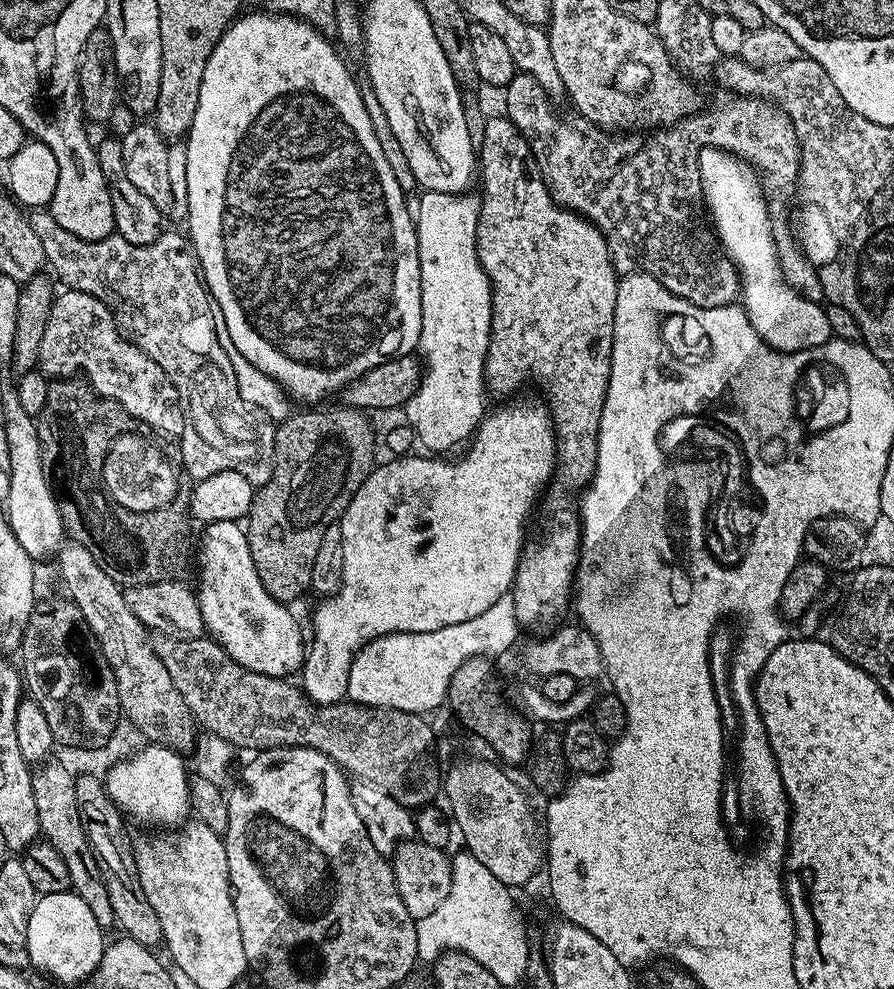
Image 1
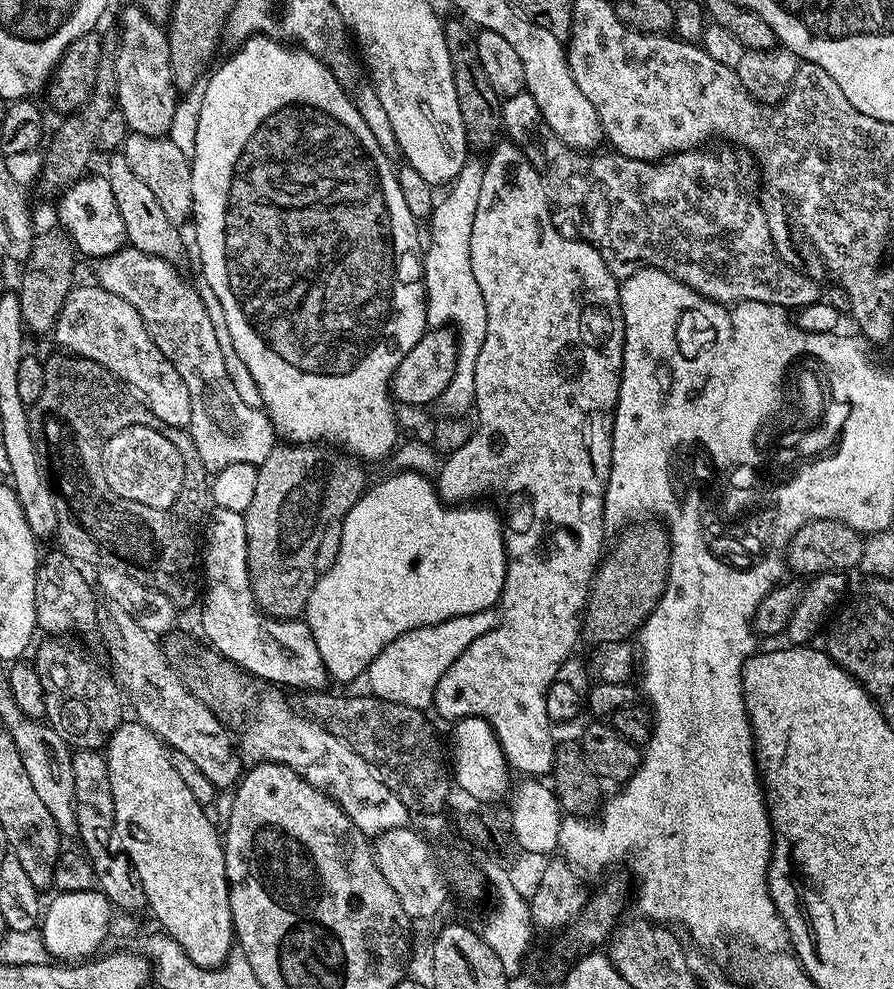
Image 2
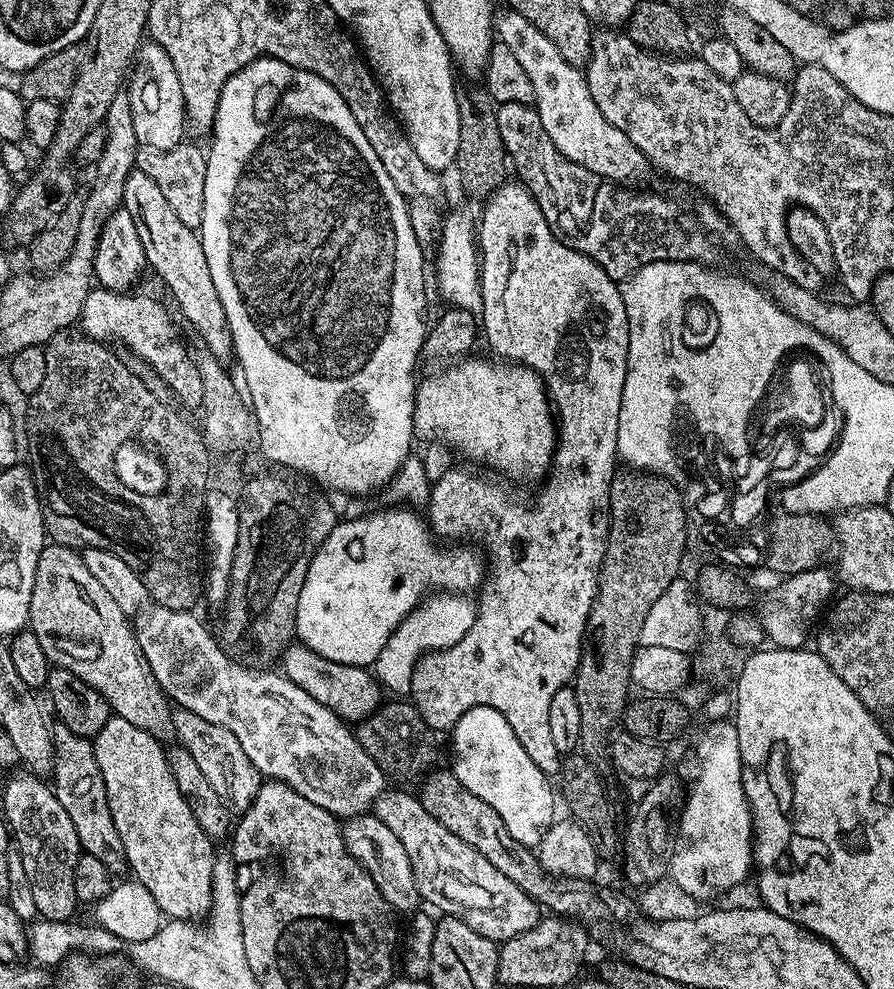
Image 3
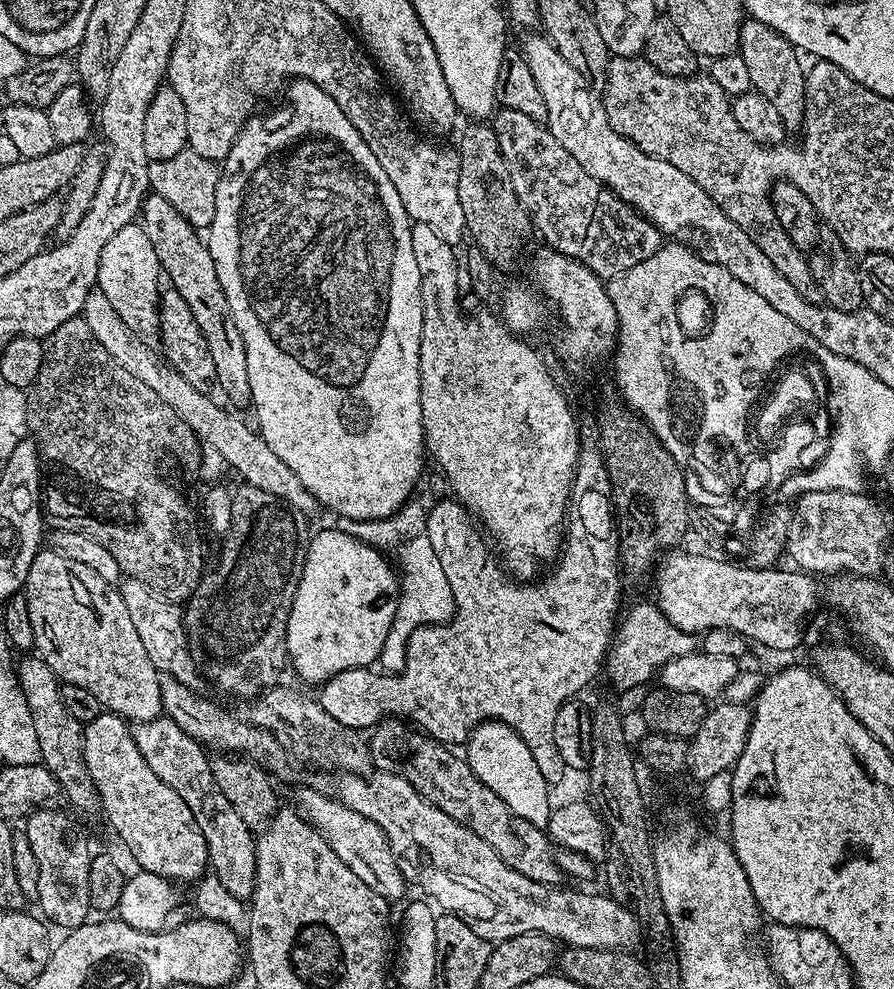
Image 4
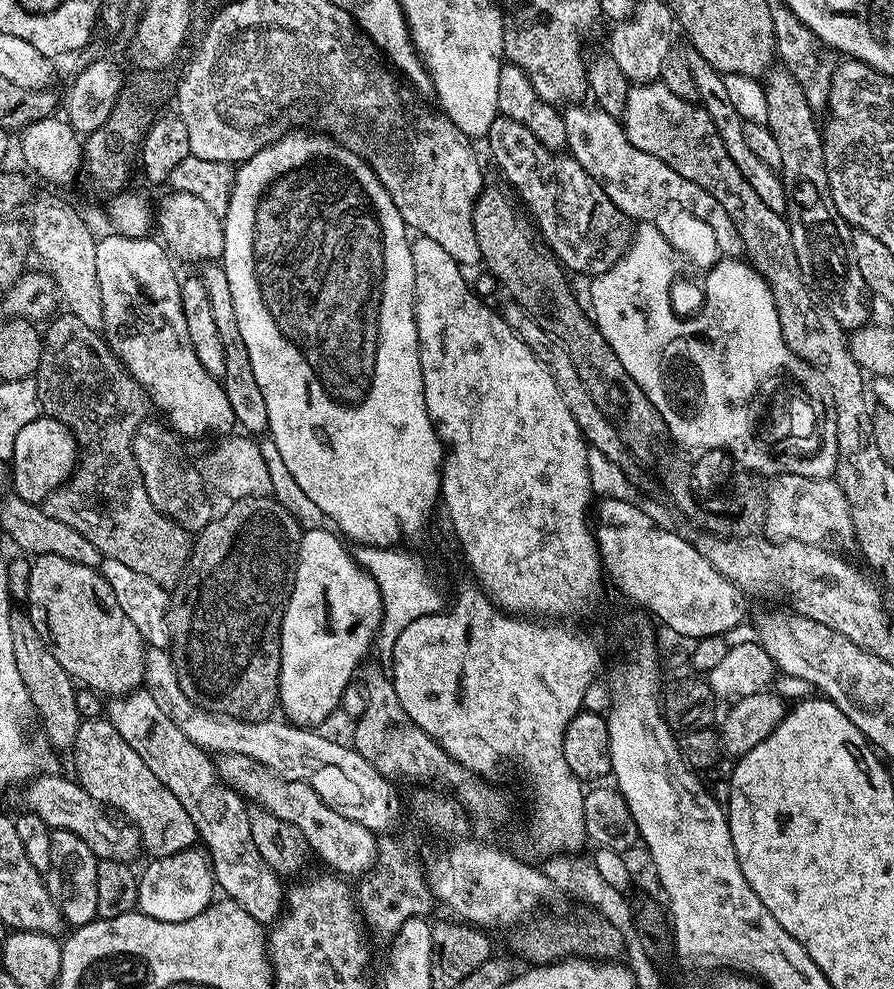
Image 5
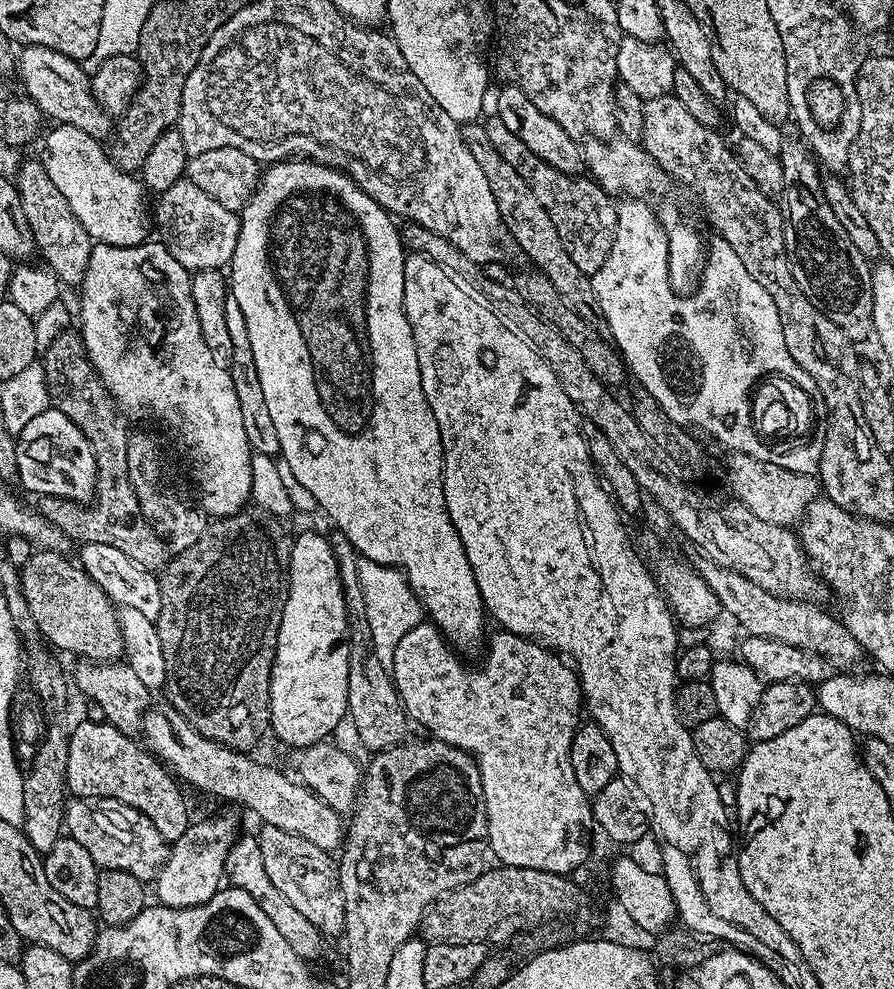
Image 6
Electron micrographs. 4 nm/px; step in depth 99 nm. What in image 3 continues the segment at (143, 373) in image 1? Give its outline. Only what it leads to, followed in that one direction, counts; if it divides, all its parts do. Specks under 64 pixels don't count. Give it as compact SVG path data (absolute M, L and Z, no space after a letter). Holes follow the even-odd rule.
M93 287L80 311L79 327L91 340L113 342L125 340L128 348L136 356L141 356L162 379L168 388L185 404L194 410L202 402L202 378L200 369L188 357L184 348L172 341L172 328L168 325L168 316L156 300L148 296L132 296L128 292L112 292L109 288Z

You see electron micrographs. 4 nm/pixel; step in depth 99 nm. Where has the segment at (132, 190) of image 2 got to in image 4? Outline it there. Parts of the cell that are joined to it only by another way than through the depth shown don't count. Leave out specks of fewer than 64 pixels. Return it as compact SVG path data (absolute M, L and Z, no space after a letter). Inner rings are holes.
M145 196L144 203L140 205L138 220L158 254L163 275L167 279L169 276L172 279L171 287L182 294L196 320L196 326L202 330L204 341L210 346L210 354L214 354L215 387L224 391L233 409L247 409L252 402L252 391L250 370L246 367L246 346L238 326L234 326L234 314L230 314L230 302L226 298L226 290L222 290L222 282L218 282L218 270L207 243L201 237L200 240L196 237L199 236L197 229L161 196Z

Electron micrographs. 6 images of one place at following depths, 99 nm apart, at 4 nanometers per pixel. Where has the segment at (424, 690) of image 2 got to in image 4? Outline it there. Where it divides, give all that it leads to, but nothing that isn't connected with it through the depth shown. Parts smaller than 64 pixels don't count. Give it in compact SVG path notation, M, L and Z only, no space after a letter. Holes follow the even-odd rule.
M356 522L351 525L350 531L362 542L379 548L391 557L398 569L400 601L396 607L394 622L390 622L390 634L386 634L386 642L382 642L382 654L378 661L379 667L385 673L396 674L404 666L406 642L412 631L427 624L448 623L456 613L456 599L454 594L450 594L450 582L446 582L442 566L436 562L427 531L412 532L407 536L406 533L399 532L392 522Z

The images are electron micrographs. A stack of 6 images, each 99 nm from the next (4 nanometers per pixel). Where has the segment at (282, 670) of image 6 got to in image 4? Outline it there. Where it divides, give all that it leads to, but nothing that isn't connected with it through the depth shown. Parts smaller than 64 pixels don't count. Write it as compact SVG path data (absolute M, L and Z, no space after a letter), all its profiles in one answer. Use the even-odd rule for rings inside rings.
M322 529L313 540L307 541L302 578L294 594L286 626L286 646L291 667L296 667L297 674L306 683L320 686L340 671L375 665L382 654L382 642L386 642L386 634L390 634L390 622L394 622L399 601L400 577L385 553L362 542L351 531Z

